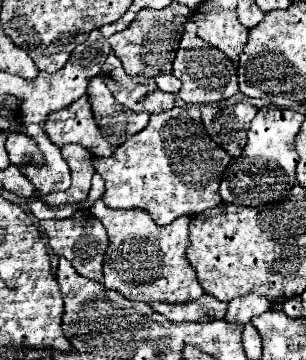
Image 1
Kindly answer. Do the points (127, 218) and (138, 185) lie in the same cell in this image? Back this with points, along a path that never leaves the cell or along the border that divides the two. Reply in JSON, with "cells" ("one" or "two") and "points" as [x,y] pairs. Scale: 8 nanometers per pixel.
{"cells":"two","points":[[103,198],[103,204],[107,205],[110,209],[143,209],[149,213],[149,216],[156,225],[166,226],[178,219],[178,217],[191,216]]}

